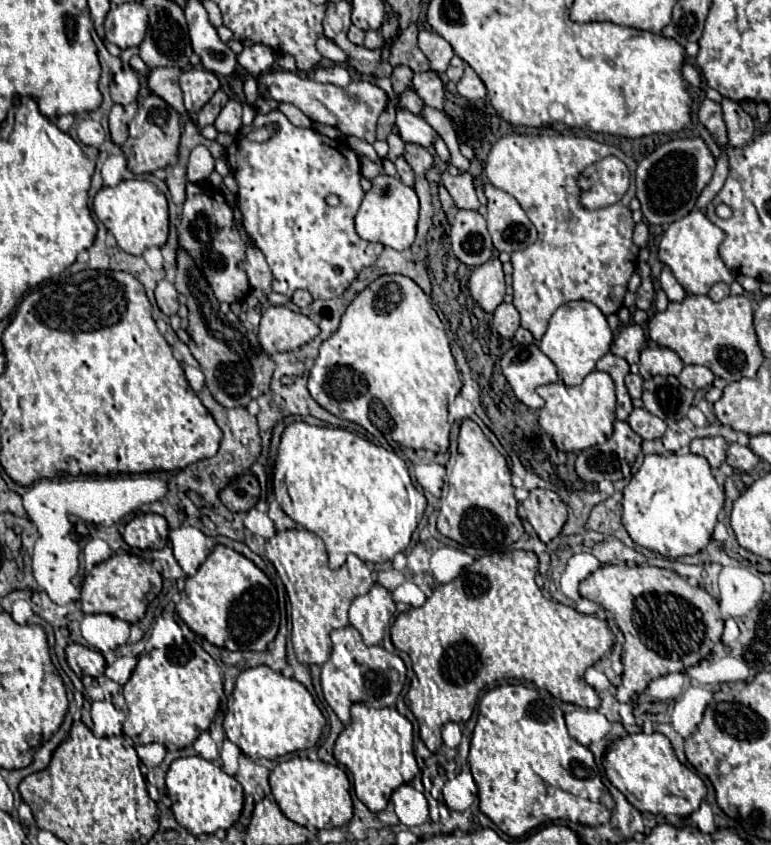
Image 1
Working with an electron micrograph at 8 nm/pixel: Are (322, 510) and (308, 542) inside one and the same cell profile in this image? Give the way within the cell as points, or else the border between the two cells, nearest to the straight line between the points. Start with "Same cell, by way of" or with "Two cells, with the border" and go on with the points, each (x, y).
Two cells, with the border (297, 526), (305, 527), (321, 537), (328, 554), (328, 565), (332, 569), (342, 568), (346, 559), (351, 554), (358, 556), (363, 562), (370, 565)

